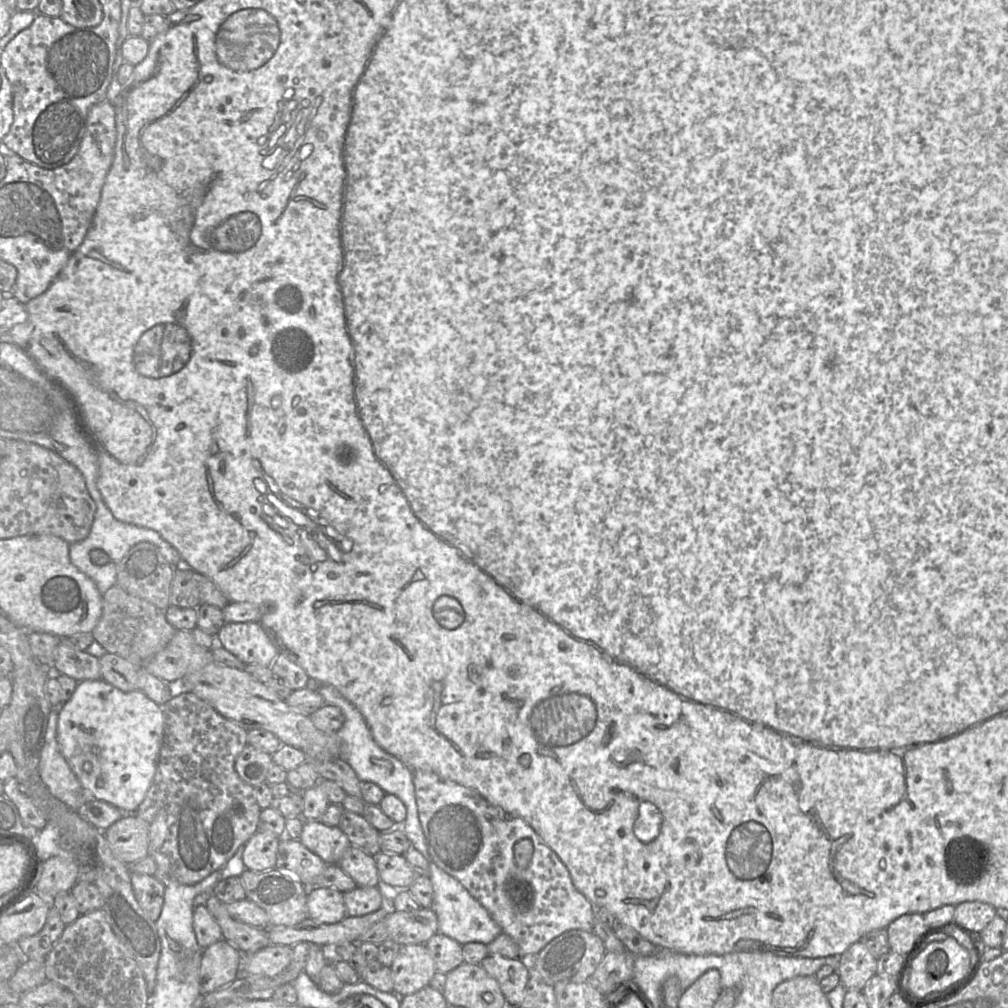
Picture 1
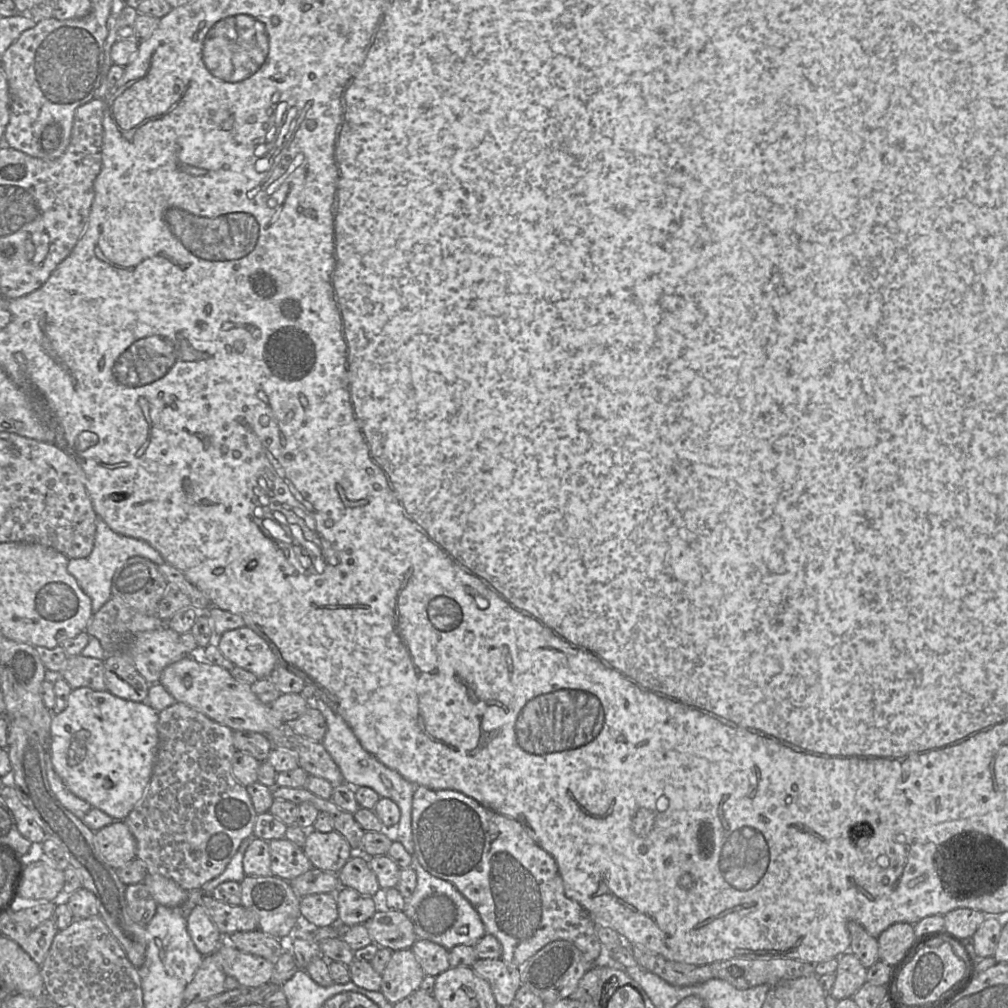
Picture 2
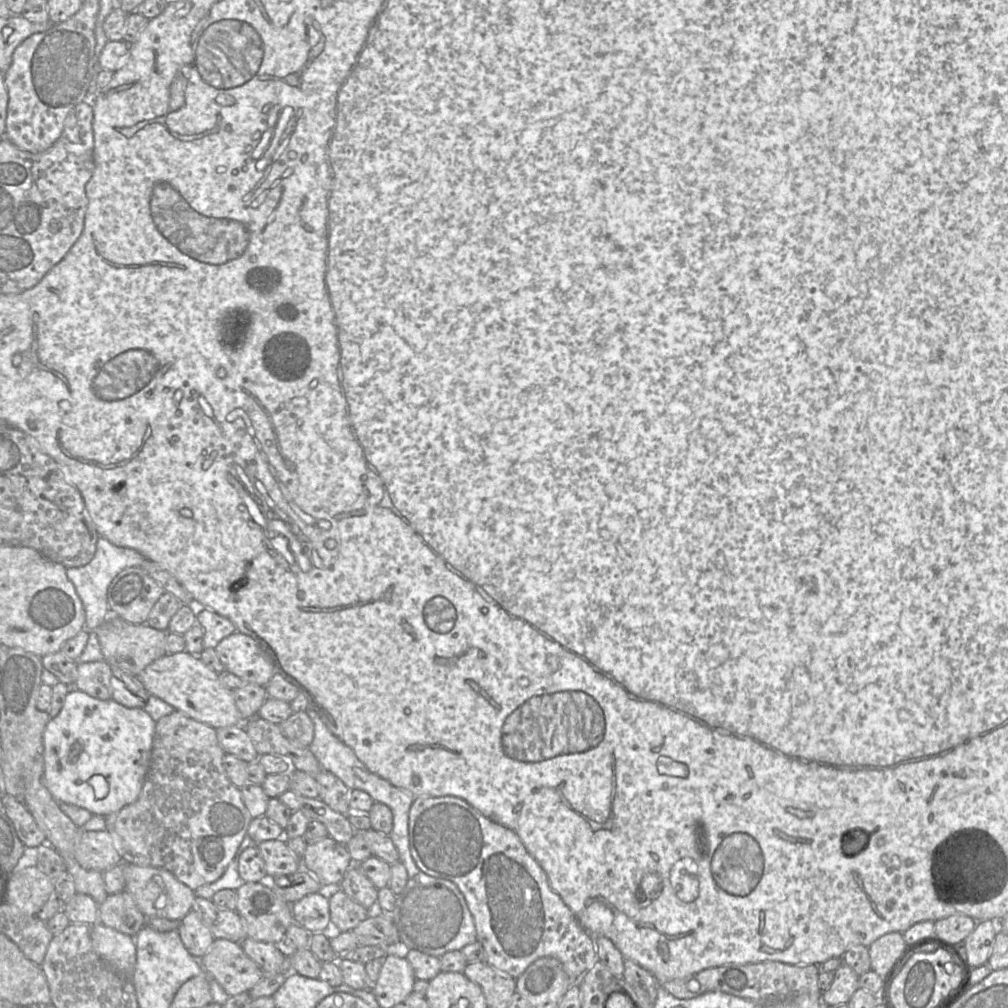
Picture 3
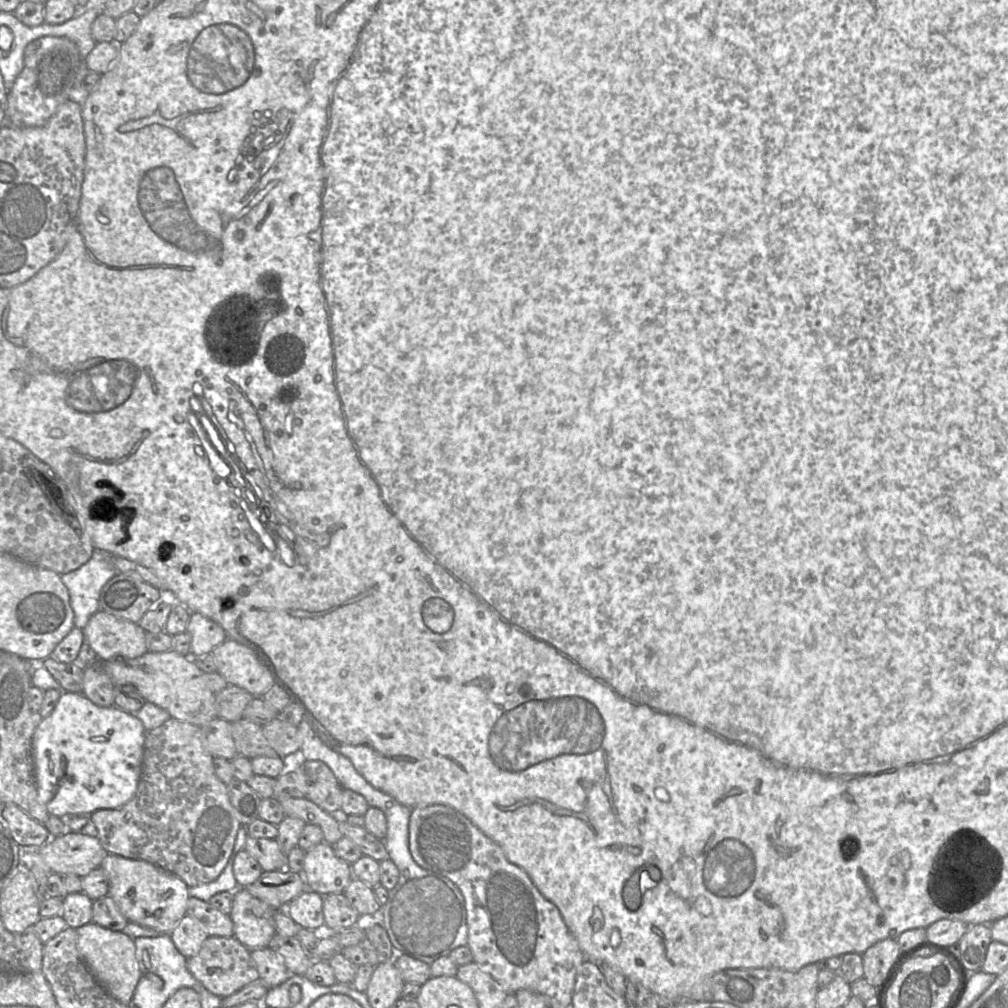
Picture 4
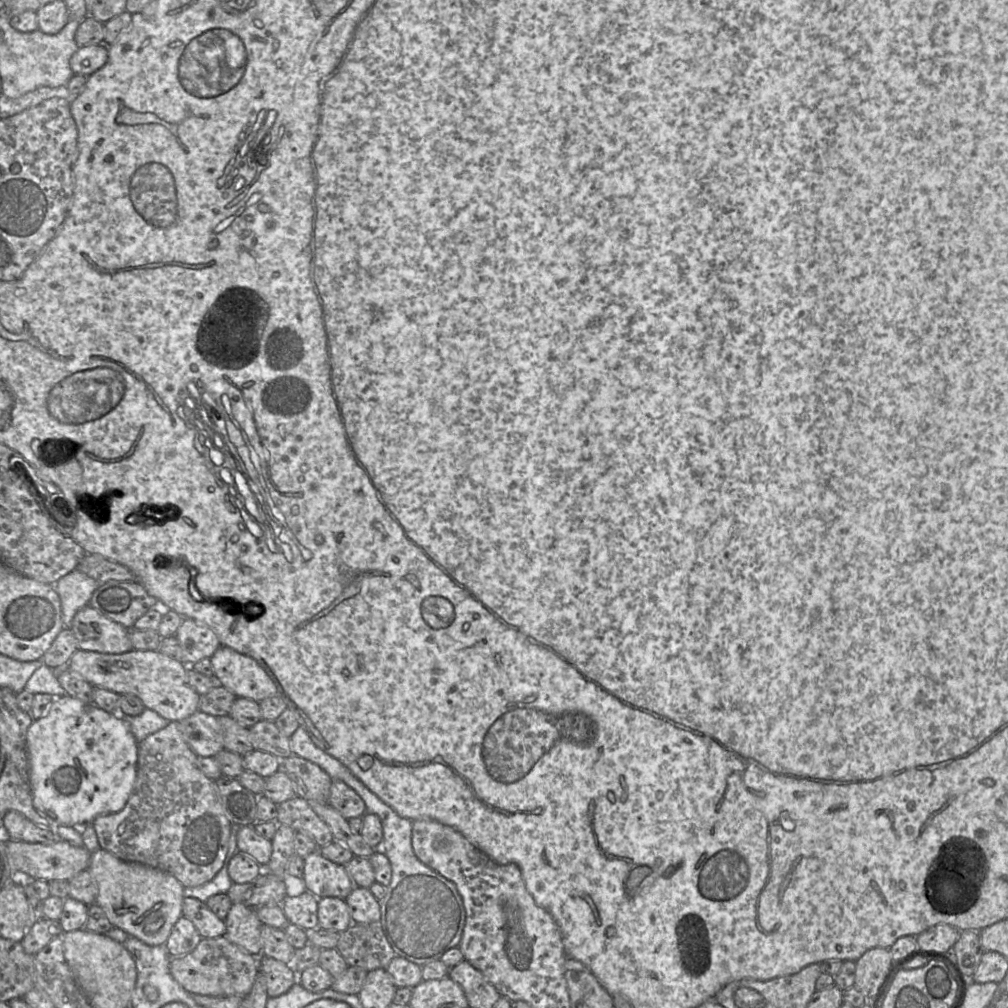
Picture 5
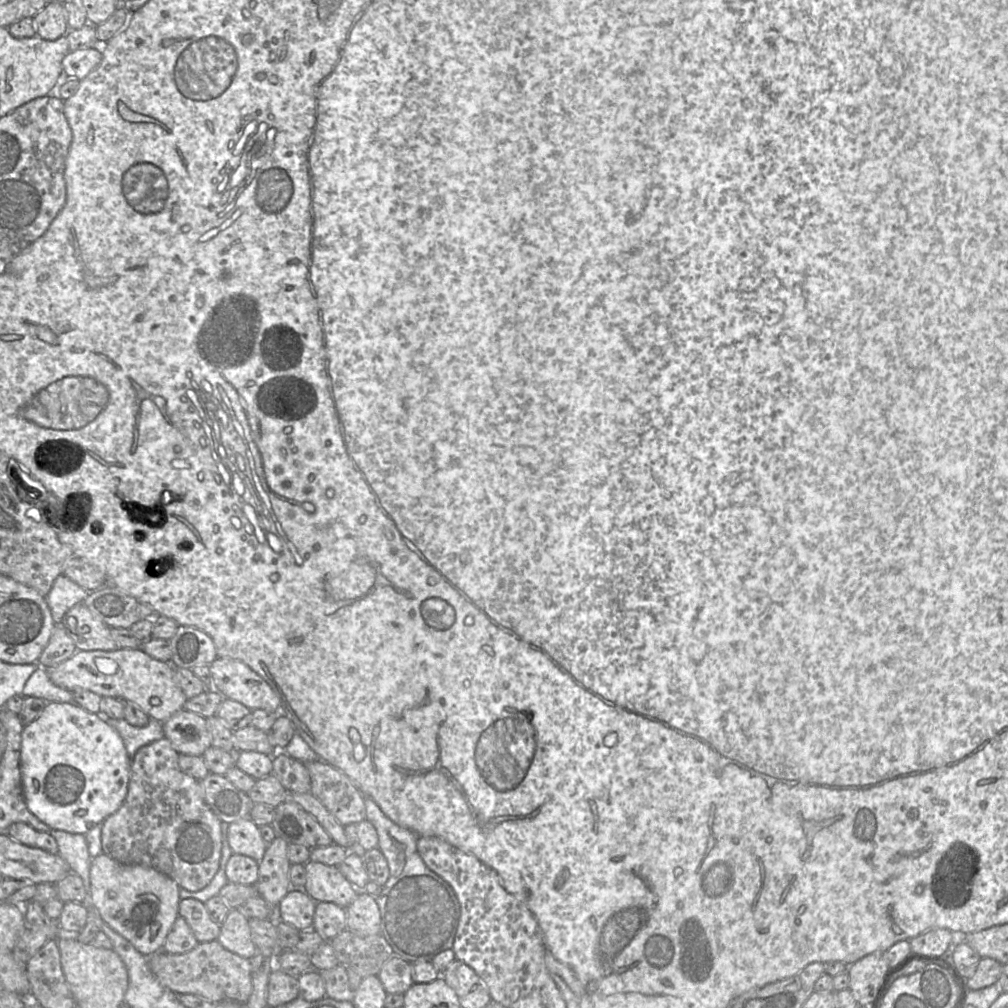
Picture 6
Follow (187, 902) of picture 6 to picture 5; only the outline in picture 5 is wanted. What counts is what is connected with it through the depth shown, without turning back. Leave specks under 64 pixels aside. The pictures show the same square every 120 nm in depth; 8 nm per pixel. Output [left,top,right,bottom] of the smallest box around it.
[182,897,226,938]

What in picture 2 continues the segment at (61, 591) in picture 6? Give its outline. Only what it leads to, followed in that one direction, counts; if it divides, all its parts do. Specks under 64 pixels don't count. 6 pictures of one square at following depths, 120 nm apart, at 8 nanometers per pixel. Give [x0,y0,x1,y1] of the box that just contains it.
[67,515,165,613]

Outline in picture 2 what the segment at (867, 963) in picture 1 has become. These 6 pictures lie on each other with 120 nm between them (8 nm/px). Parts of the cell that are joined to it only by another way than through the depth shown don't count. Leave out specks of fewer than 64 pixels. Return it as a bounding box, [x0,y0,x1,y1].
[830,950,867,1000]

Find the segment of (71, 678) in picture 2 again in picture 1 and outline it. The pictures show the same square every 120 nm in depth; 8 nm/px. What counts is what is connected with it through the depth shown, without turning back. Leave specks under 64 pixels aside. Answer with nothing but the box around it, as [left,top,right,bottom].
[53,639,101,682]

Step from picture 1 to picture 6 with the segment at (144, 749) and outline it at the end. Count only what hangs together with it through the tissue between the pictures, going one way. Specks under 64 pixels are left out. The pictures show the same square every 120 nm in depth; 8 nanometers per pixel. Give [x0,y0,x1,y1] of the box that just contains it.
[20,702,132,834]

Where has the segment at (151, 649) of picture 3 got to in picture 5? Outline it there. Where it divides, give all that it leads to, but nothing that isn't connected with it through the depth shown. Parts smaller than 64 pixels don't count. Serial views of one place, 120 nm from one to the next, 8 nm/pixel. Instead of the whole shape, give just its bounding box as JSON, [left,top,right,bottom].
[70,605,134,654]

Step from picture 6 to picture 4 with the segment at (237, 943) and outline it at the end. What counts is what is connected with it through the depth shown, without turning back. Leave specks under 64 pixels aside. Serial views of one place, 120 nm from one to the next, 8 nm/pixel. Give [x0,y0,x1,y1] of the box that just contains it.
[230,887,277,951]

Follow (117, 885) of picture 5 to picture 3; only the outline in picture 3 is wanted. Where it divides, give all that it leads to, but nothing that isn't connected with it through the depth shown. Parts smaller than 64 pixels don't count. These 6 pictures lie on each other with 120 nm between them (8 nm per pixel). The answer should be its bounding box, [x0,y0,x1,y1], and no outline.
[123,863,194,920]

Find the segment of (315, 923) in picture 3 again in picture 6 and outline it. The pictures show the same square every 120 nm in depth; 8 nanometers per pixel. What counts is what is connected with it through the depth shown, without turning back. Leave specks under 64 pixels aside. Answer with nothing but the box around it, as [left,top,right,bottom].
[275,888,316,931]

